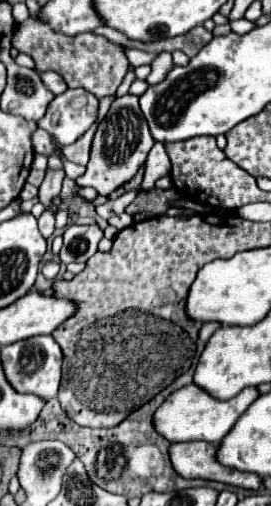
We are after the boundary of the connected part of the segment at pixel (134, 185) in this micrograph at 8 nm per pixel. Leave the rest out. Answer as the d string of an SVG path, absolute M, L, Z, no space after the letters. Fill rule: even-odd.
M139 173L135 179L131 179L129 183L125 183L125 185L123 185L123 187L119 187L117 191L113 191L113 193L109 195L109 199L115 199L115 197L119 197L119 195L127 193L127 191L139 191L139 189L141 189L141 179L143 179L143 175Z

